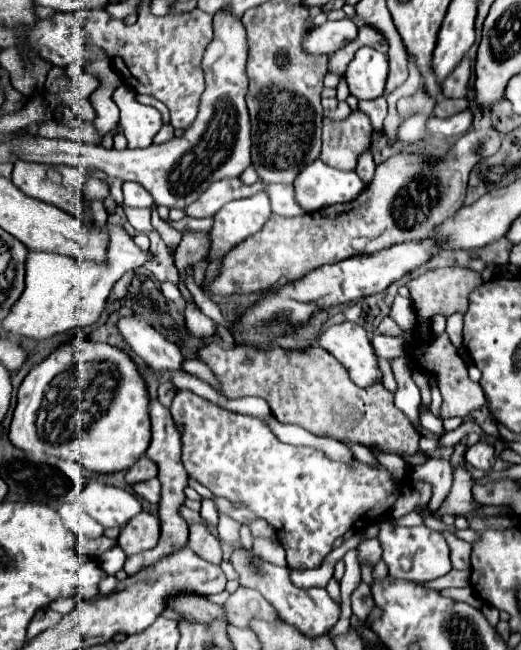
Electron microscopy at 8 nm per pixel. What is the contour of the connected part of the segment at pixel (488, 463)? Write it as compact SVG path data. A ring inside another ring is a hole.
M478 442L478 444L470 446L468 452L466 452L466 462L468 462L470 466L474 466L476 470L488 472L488 470L494 466L494 460L496 460L494 448L492 448L492 444L488 444L488 442Z

